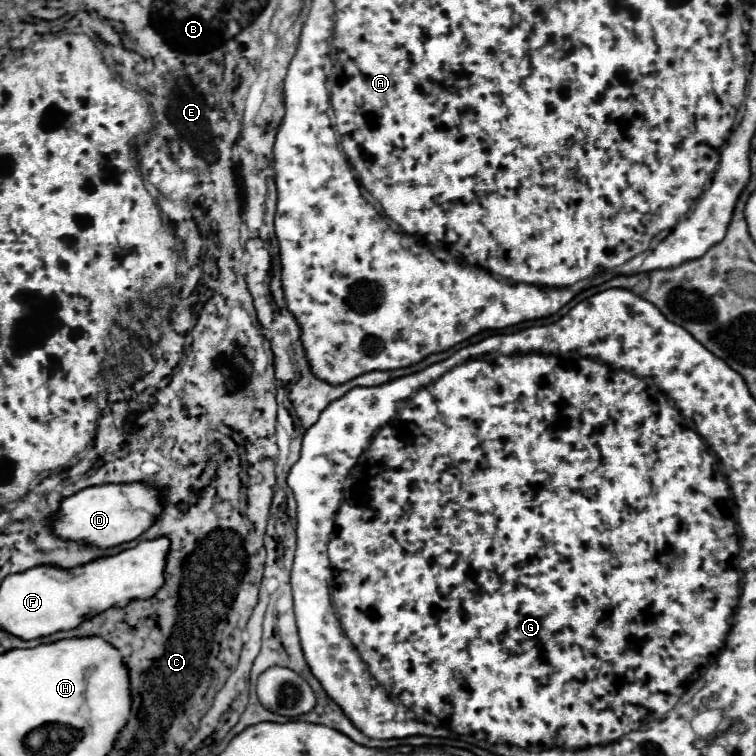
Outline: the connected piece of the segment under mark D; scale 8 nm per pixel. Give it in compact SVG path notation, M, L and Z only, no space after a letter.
M102 484L84 488L68 498L62 498L54 518L50 520L52 534L64 542L92 544L96 548L114 548L136 540L160 514L160 492L146 484Z

